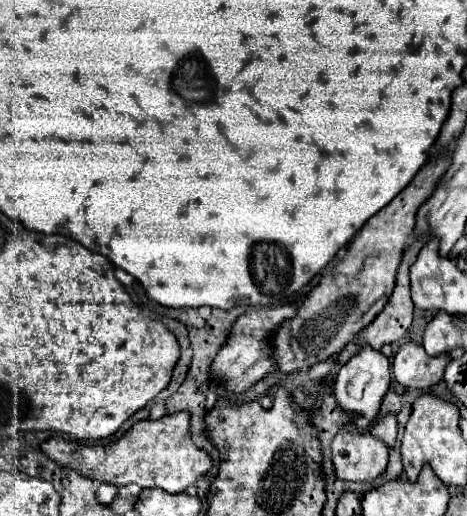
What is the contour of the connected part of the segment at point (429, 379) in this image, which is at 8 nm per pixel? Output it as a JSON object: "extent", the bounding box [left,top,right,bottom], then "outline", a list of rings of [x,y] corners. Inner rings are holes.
{"extent":[392,343,450,391],"outline":[[[406,343],[400,347],[392,361],[392,373],[400,385],[406,389],[432,391],[444,377],[444,367],[448,365],[450,355],[428,357],[424,347]]]}

